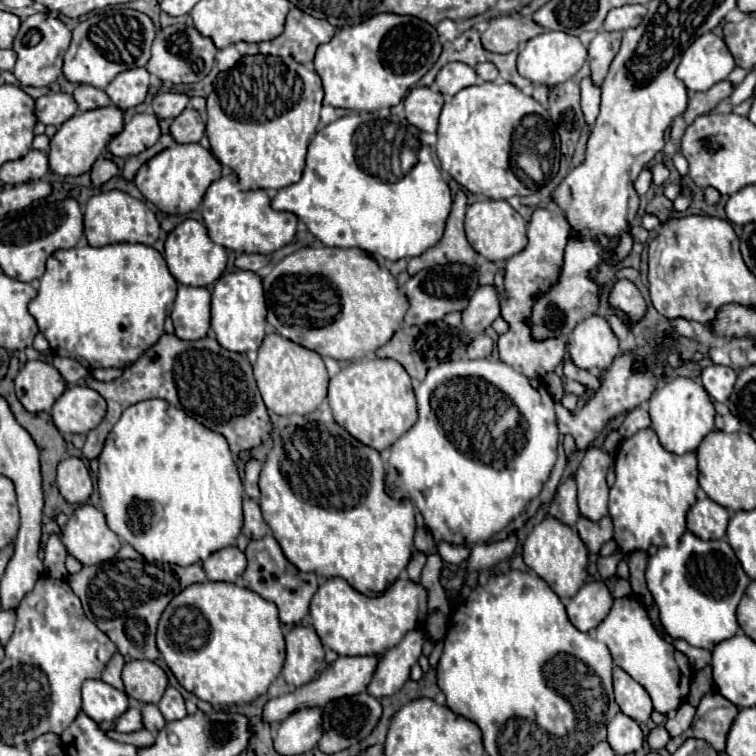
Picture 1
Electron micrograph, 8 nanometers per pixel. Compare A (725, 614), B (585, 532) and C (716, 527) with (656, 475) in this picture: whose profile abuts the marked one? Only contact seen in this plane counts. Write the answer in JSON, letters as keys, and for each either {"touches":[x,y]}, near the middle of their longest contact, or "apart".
{"A":{"touches":[677,542]},"B":{"touches":[612,525]},"C":{"touches":[688,511]}}

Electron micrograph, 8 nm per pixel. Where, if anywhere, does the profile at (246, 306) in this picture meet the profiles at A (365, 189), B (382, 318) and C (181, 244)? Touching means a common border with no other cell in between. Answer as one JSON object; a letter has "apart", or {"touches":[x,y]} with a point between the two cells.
{"A":"apart","B":{"touches":[265,298]},"C":{"touches":[217,280]}}

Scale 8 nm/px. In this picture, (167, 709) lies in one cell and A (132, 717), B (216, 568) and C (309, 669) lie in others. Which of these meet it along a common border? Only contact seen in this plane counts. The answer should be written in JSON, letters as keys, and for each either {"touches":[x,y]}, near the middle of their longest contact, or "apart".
{"A":"apart","B":"apart","C":"apart"}

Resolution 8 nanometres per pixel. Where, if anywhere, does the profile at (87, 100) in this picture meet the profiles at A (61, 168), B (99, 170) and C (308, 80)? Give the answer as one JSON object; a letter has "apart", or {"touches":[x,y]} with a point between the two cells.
{"A":{"touches":[95,108]},"B":"apart","C":"apart"}

